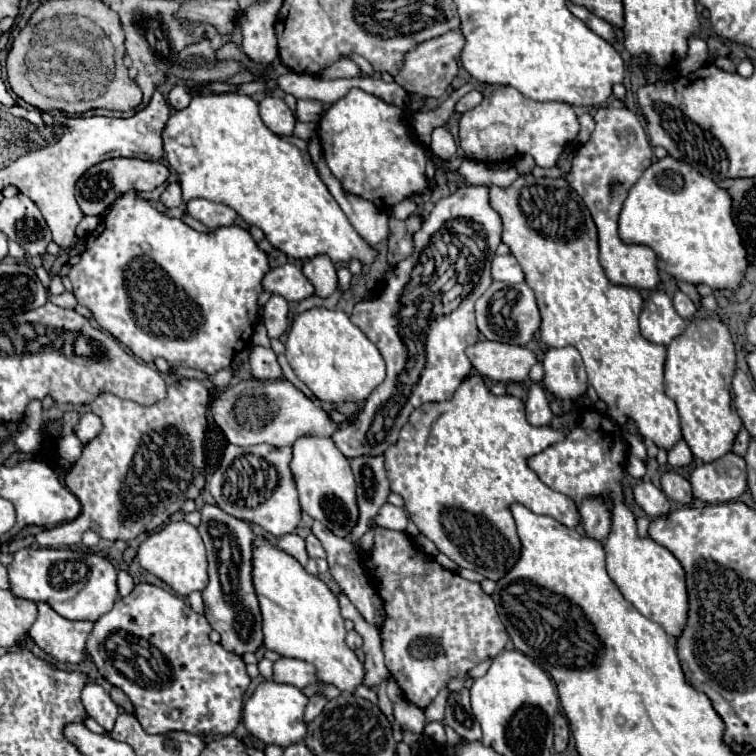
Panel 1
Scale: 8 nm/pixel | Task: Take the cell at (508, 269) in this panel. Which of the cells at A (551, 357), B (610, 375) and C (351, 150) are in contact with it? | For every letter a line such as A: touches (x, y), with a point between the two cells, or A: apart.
A: apart
B: touches (519, 265)
C: apart

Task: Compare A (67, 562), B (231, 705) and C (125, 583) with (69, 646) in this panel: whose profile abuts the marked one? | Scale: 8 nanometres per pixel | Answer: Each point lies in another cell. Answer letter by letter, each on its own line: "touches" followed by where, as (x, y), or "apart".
A: touches (60, 614)
B: touches (87, 638)
C: apart

